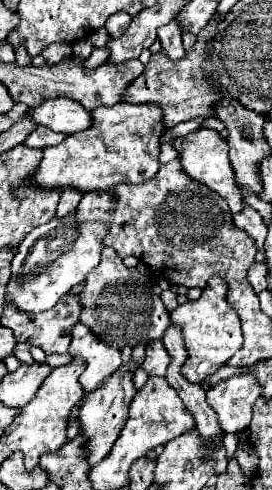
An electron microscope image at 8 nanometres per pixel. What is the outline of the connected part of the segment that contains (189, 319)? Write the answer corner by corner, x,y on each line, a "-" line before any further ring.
221,276
209,278
203,294
199,300
179,304
171,312
171,322
181,326
183,338
189,350
189,358
183,364
183,376
189,382
201,384
207,376
215,374
221,366
229,362
229,358
243,346
243,334
241,334
241,320
237,312
227,302
227,290
229,284

